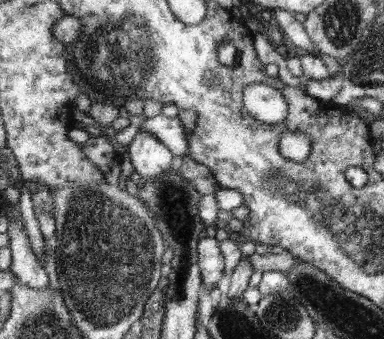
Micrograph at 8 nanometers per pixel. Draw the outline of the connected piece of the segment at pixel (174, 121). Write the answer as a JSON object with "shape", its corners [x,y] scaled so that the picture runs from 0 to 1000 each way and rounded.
{"shape":[[[424,336],[388,348],[367,366],[362,389],[404,398],[414,419],[443,434],[456,463],[495,460],[492,401],[466,348],[435,348]]]}

